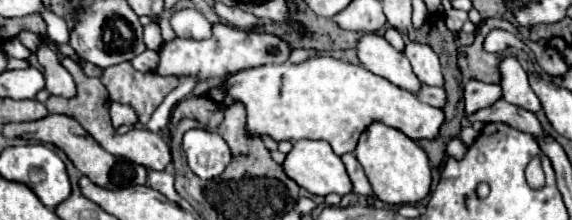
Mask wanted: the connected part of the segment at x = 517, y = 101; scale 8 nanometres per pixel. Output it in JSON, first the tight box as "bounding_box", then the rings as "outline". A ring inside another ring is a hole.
{"bounding_box":[500,57,542,113],"outline":[[[506,57],[500,63],[500,73],[502,73],[500,87],[502,87],[504,99],[508,103],[518,105],[518,107],[532,111],[532,113],[538,113],[542,109],[536,93],[528,85],[526,71],[520,67],[520,63],[514,57]]]}

